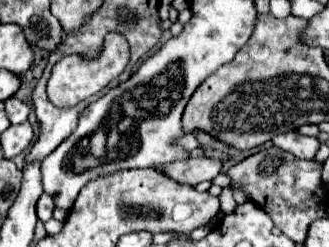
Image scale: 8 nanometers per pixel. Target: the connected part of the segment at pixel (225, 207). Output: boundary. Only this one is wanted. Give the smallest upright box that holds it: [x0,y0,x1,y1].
[218,187,236,213]

